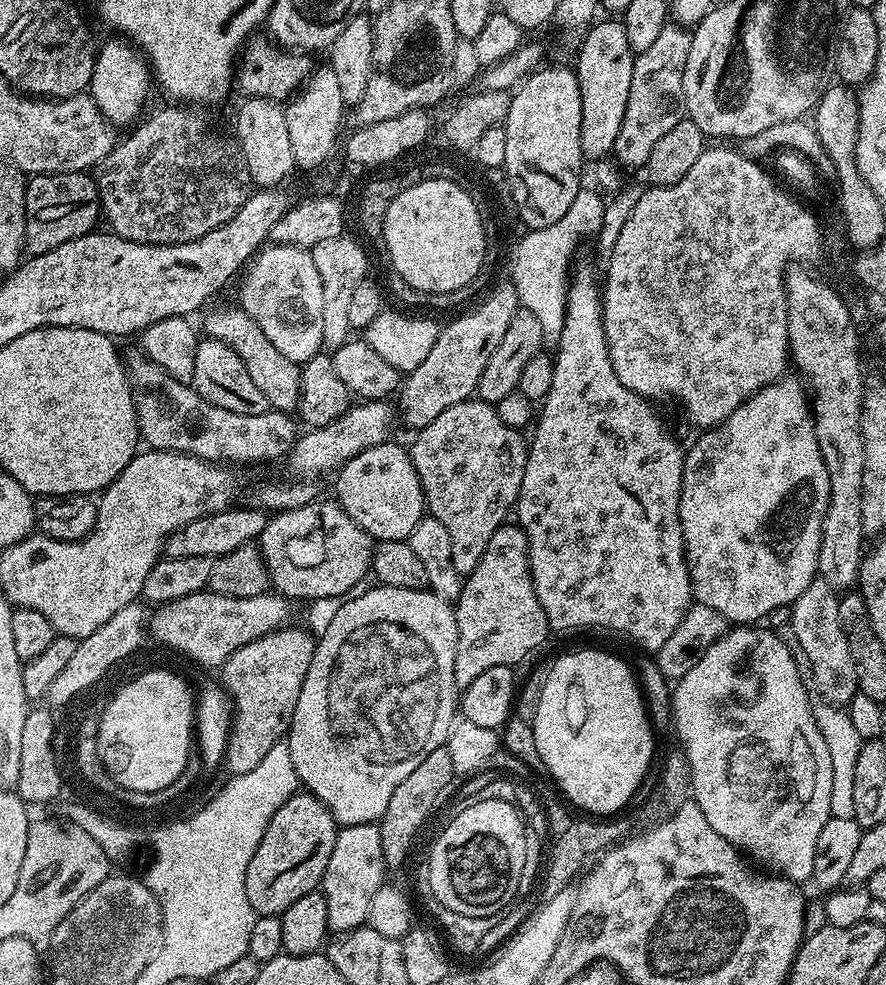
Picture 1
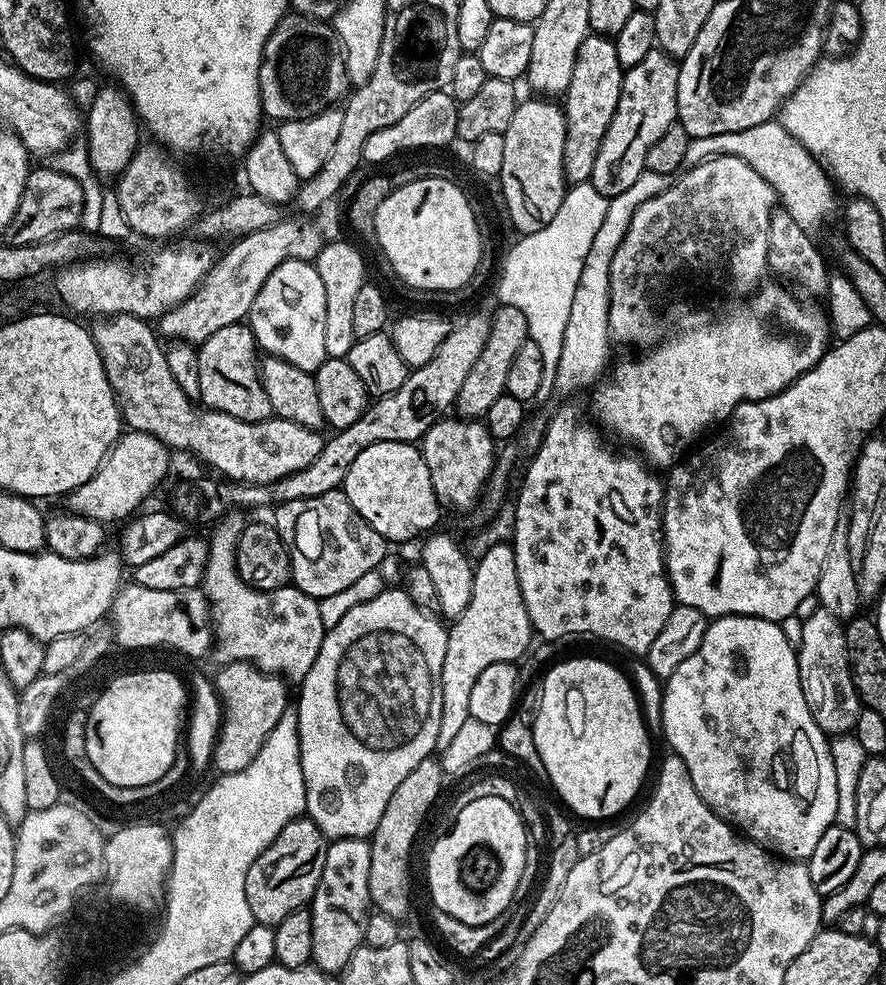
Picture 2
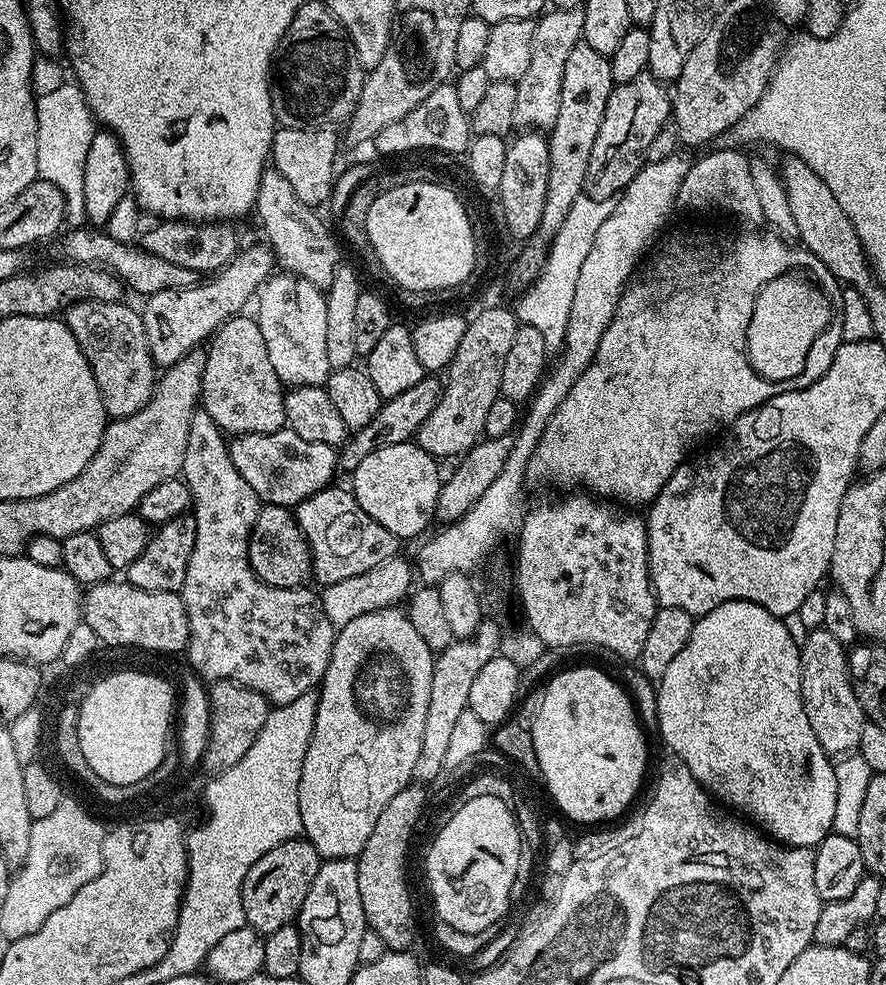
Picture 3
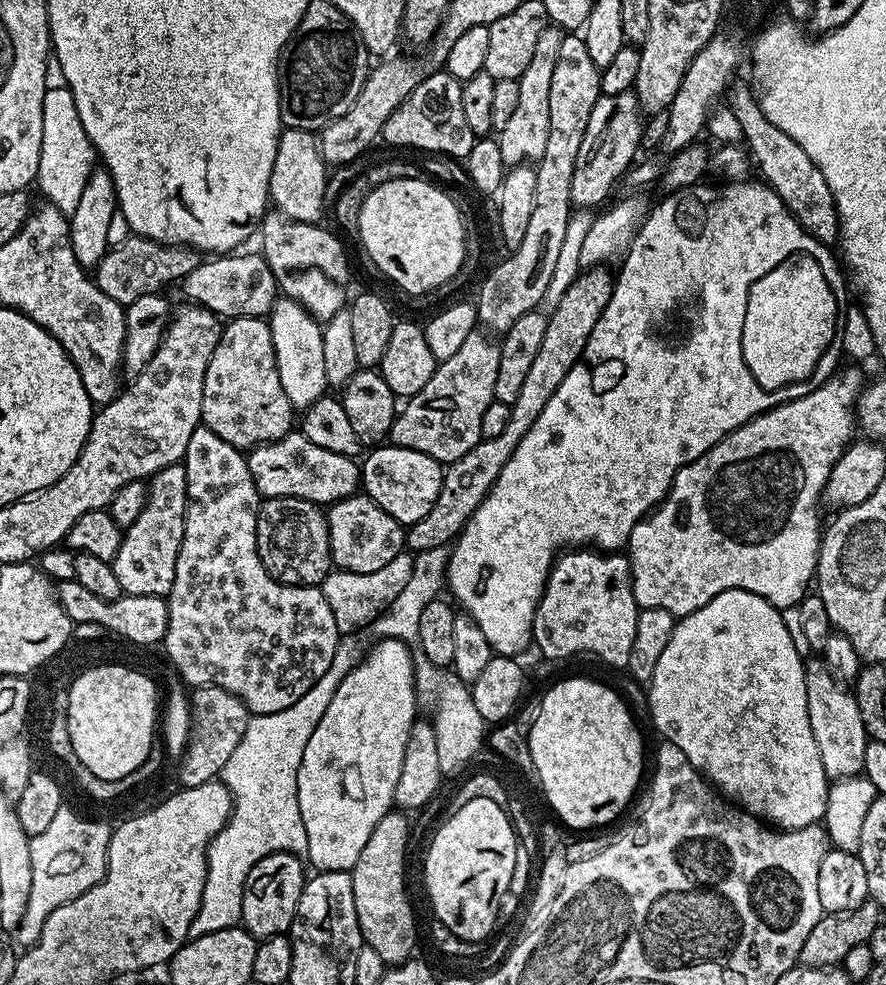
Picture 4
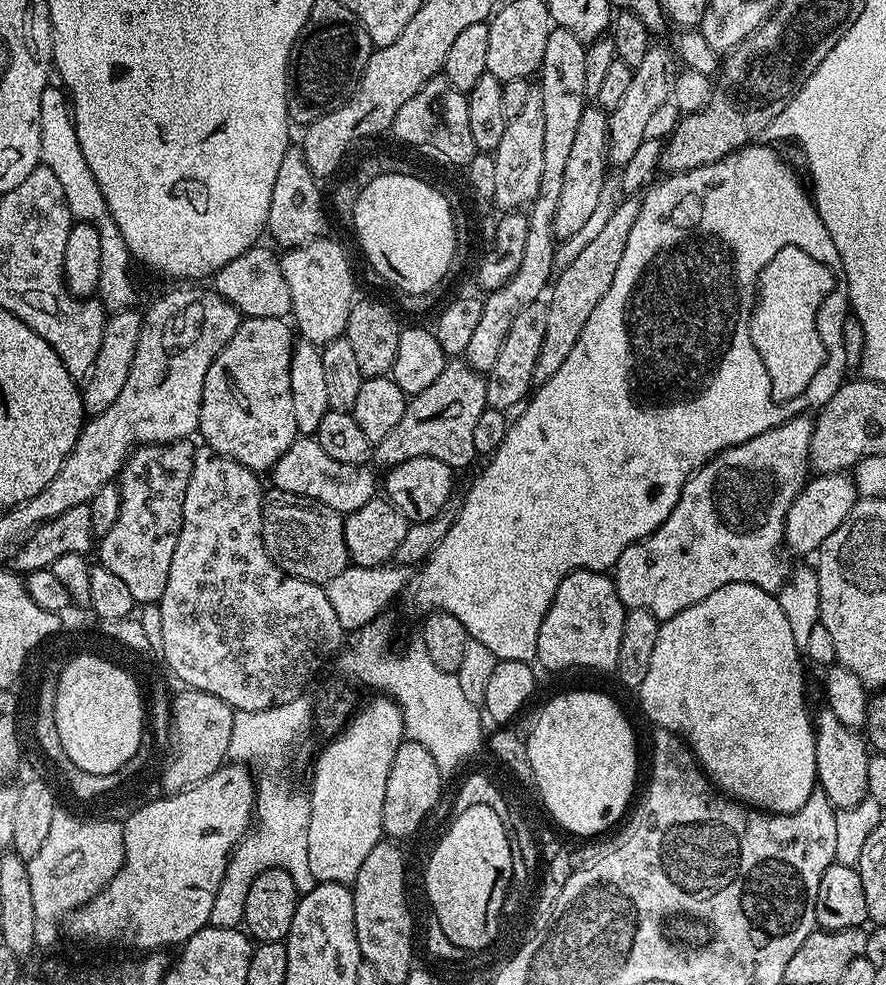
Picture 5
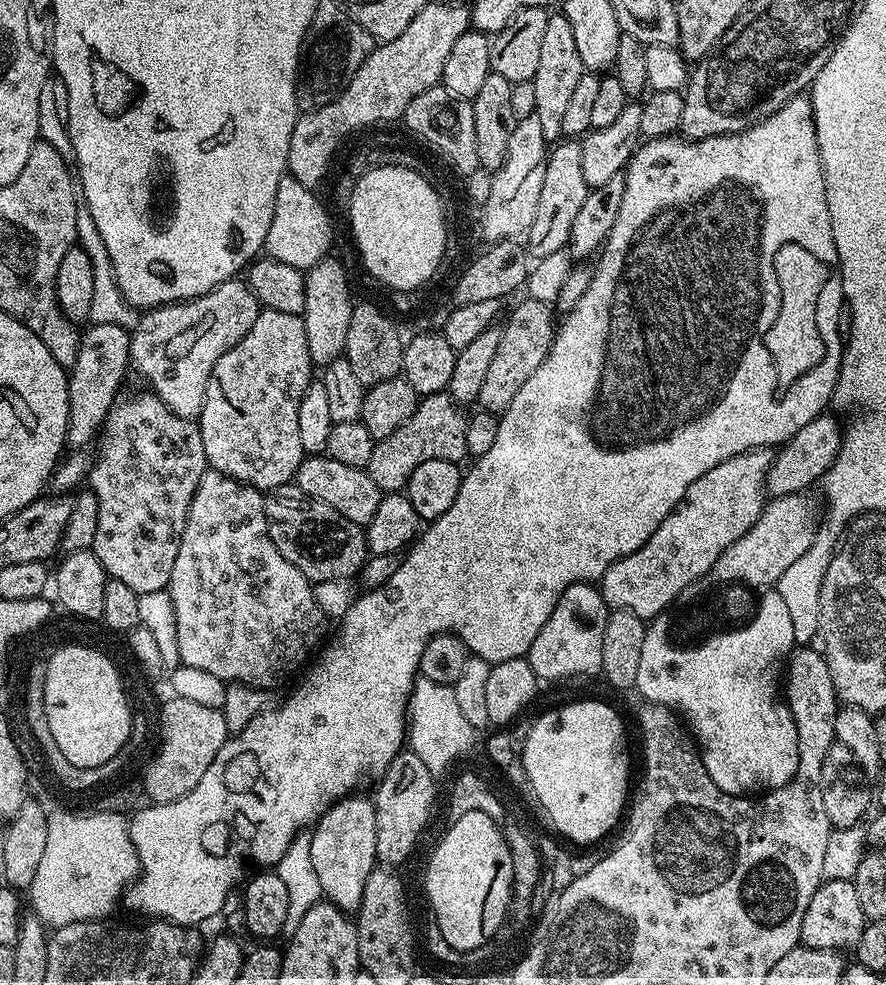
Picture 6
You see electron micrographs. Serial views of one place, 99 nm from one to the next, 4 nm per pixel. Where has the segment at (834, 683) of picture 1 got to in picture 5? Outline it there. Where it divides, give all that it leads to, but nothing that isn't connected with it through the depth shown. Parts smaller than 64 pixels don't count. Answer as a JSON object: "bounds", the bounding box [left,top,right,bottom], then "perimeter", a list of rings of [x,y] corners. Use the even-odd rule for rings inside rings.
{"bounds":[815,710,870,808],"perimeter":[[[821,710],[815,713],[816,729],[816,779],[819,791],[826,794],[833,808],[853,808],[858,802],[868,799],[866,786],[866,766],[870,755],[869,745],[859,731],[850,726],[842,726],[833,712]]]}

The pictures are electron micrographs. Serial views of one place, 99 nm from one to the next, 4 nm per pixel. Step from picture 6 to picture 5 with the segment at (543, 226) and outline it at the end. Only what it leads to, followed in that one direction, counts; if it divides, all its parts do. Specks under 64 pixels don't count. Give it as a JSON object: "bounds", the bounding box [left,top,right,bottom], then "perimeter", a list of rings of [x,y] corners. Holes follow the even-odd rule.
{"bounds":[552,106,610,241],"perimeter":[[[588,106],[578,122],[578,130],[570,149],[570,159],[566,162],[566,174],[562,177],[562,194],[558,197],[558,210],[554,210],[552,232],[557,241],[570,238],[570,234],[575,234],[589,220],[602,194],[602,182],[610,168],[606,159],[608,118],[609,113],[605,109]]]}

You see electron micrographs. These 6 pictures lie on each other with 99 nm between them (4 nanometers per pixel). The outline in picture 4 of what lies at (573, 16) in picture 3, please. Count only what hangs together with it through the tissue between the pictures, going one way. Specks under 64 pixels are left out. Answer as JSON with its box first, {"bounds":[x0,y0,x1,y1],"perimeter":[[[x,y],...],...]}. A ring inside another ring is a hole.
{"bounds":[498,26,566,166],"perimeter":[[[549,26],[542,30],[530,57],[530,66],[518,80],[518,106],[506,121],[506,126],[498,130],[502,162],[505,166],[538,162],[546,150],[546,134],[550,130],[550,82],[554,75],[554,65],[558,62],[558,49],[561,48],[566,32],[563,28]]]}

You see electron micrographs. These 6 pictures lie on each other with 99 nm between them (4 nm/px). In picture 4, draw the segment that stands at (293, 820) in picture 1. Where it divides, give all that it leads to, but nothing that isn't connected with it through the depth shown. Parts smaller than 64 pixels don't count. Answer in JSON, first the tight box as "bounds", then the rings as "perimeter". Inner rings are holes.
{"bounds":[240,852,305,941],"perimeter":[[[275,852],[259,860],[254,870],[250,870],[249,882],[242,894],[240,924],[257,941],[283,936],[291,929],[298,910],[298,898],[302,898],[304,889],[304,868],[305,861],[292,852]]]}

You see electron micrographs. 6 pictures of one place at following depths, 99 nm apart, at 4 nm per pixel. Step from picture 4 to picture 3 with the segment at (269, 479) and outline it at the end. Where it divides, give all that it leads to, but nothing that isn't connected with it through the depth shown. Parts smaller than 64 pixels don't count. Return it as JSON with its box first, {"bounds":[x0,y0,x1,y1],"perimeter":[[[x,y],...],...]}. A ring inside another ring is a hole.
{"bounds":[228,426,338,509],"perimeter":[[[285,426],[270,434],[236,436],[228,445],[230,458],[238,474],[246,478],[250,490],[258,494],[264,504],[277,504],[295,509],[297,504],[322,491],[333,483],[332,475],[338,472],[338,452],[322,442],[306,442]]]}

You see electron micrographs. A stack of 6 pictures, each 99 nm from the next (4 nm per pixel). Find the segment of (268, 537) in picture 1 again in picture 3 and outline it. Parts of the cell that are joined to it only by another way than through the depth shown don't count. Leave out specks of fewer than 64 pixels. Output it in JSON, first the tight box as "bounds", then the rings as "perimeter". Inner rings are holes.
{"bounds":[294,486,398,586],"perimeter":[[[329,486],[315,492],[294,509],[298,526],[312,551],[312,576],[320,586],[343,582],[345,578],[354,578],[354,574],[366,574],[366,570],[374,570],[374,566],[386,562],[398,552],[398,537],[390,534],[386,526],[374,522],[374,518],[358,506],[347,487],[336,487]]]}

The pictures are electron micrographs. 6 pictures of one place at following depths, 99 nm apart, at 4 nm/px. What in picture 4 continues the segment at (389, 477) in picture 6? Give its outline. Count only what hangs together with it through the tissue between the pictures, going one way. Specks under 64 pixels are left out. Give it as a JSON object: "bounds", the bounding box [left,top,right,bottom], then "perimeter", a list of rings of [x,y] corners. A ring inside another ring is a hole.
{"bounds":[388,331,499,466],"perimeter":[[[487,331],[471,332],[451,358],[437,363],[430,382],[418,394],[407,397],[405,404],[408,405],[399,409],[388,440],[395,447],[430,454],[442,466],[469,453],[482,439],[482,413],[496,399],[494,382],[498,382],[499,357],[499,343]]]}

